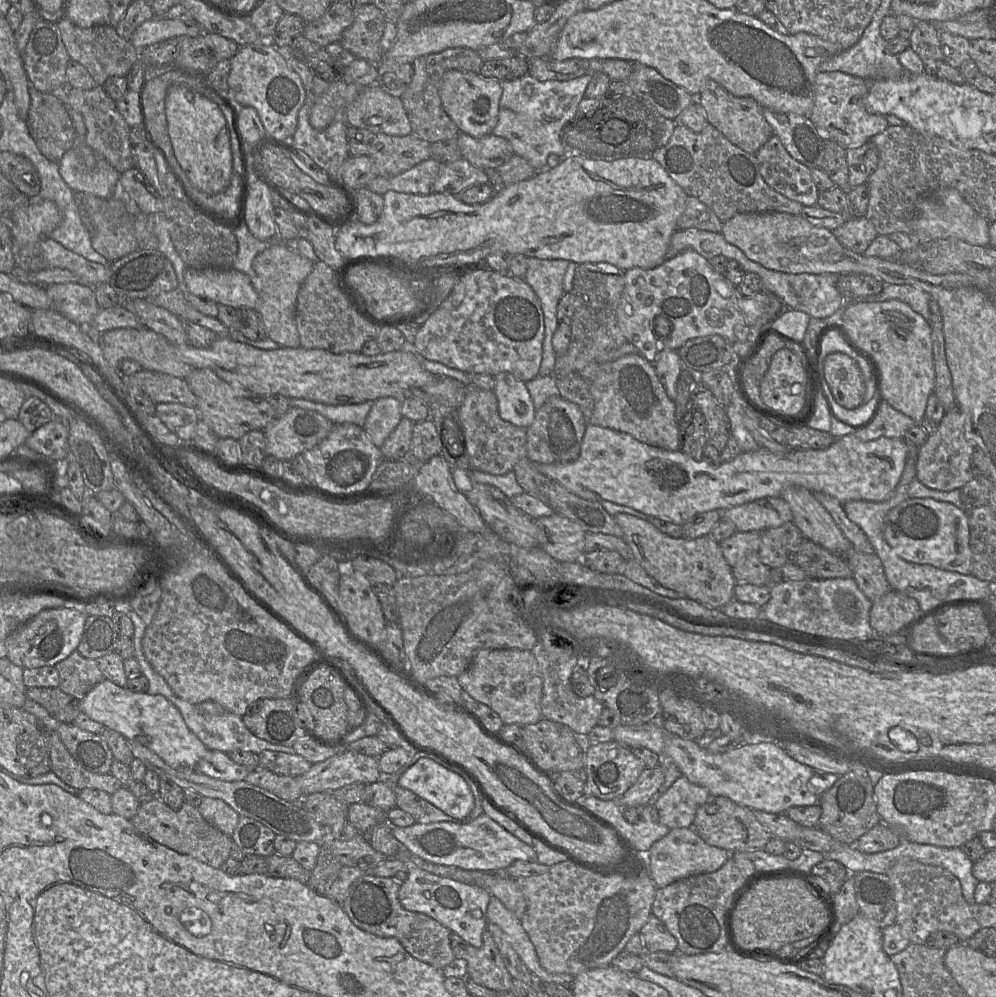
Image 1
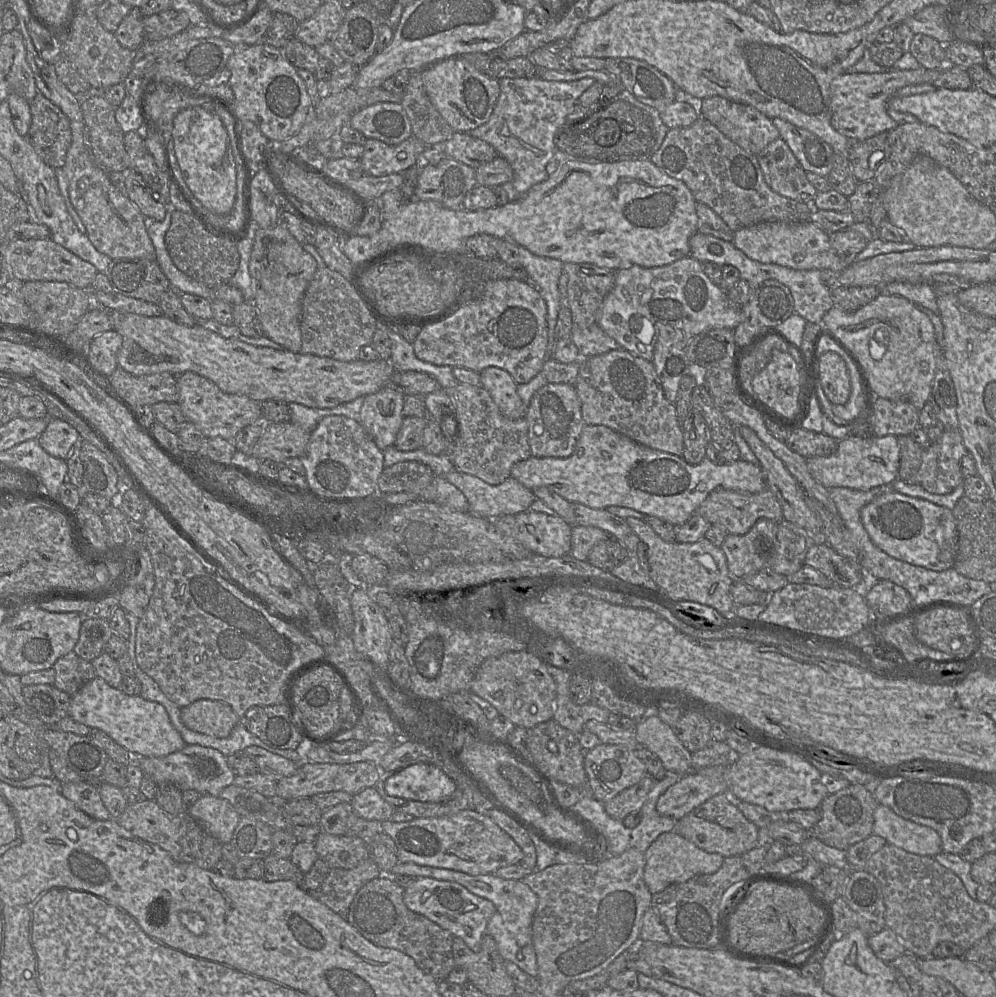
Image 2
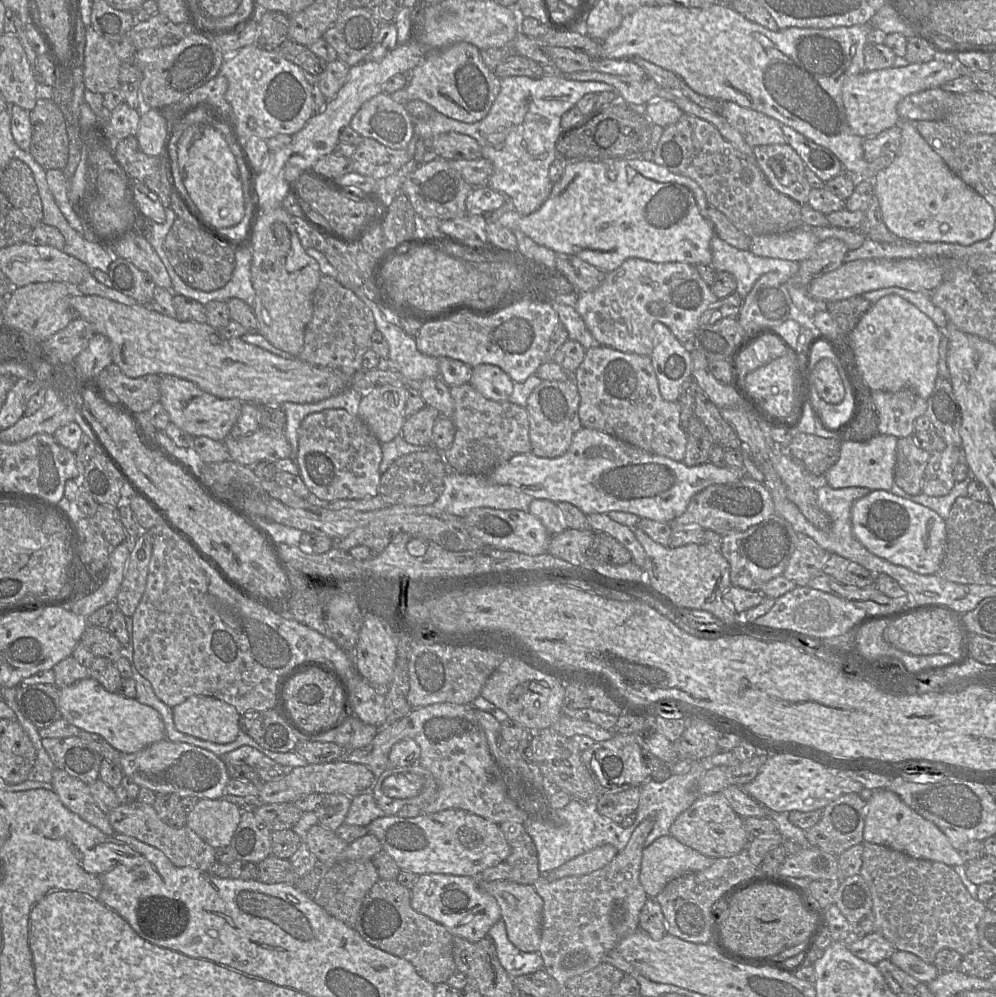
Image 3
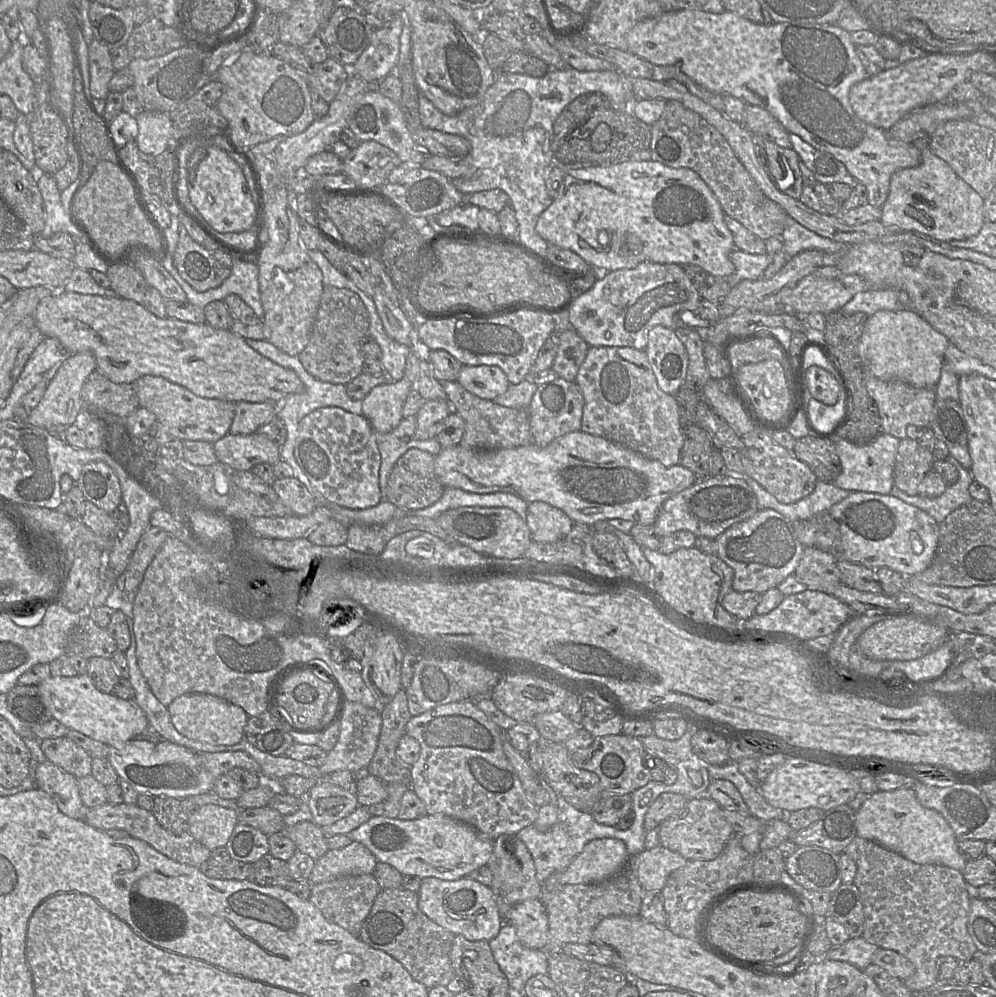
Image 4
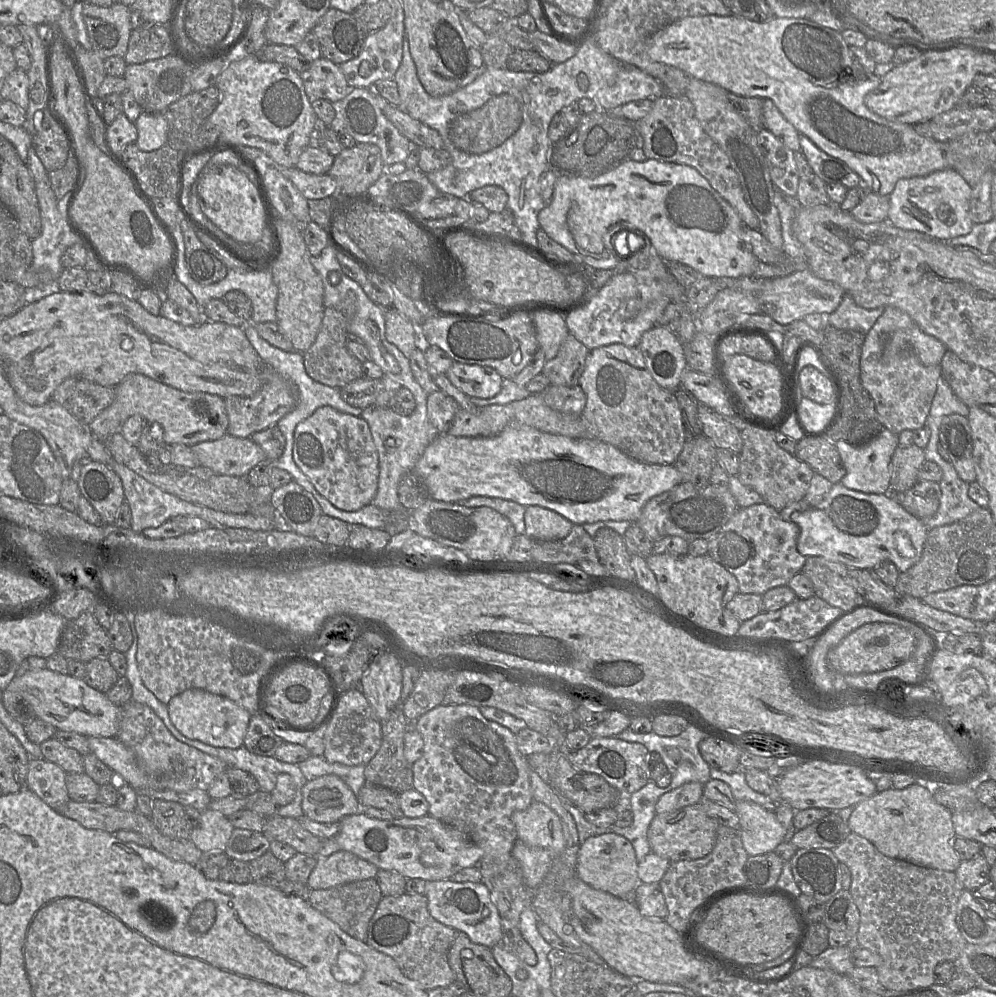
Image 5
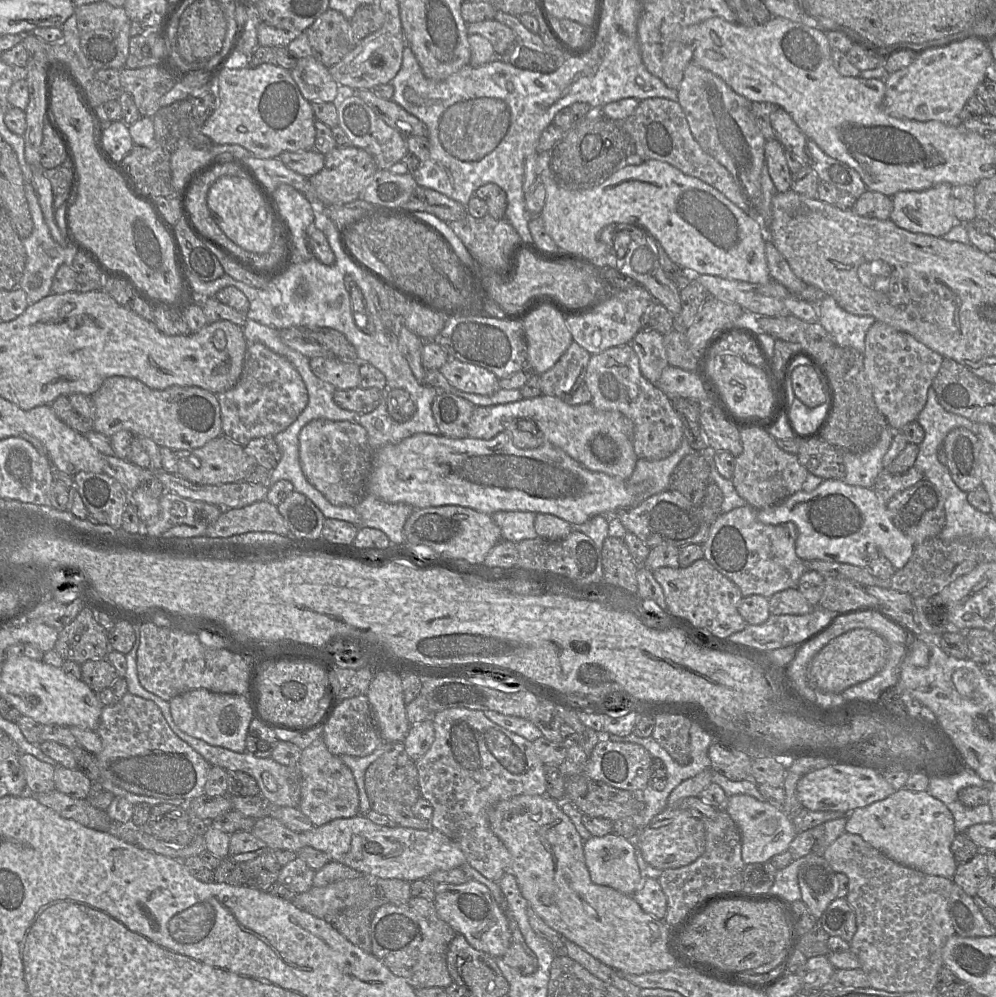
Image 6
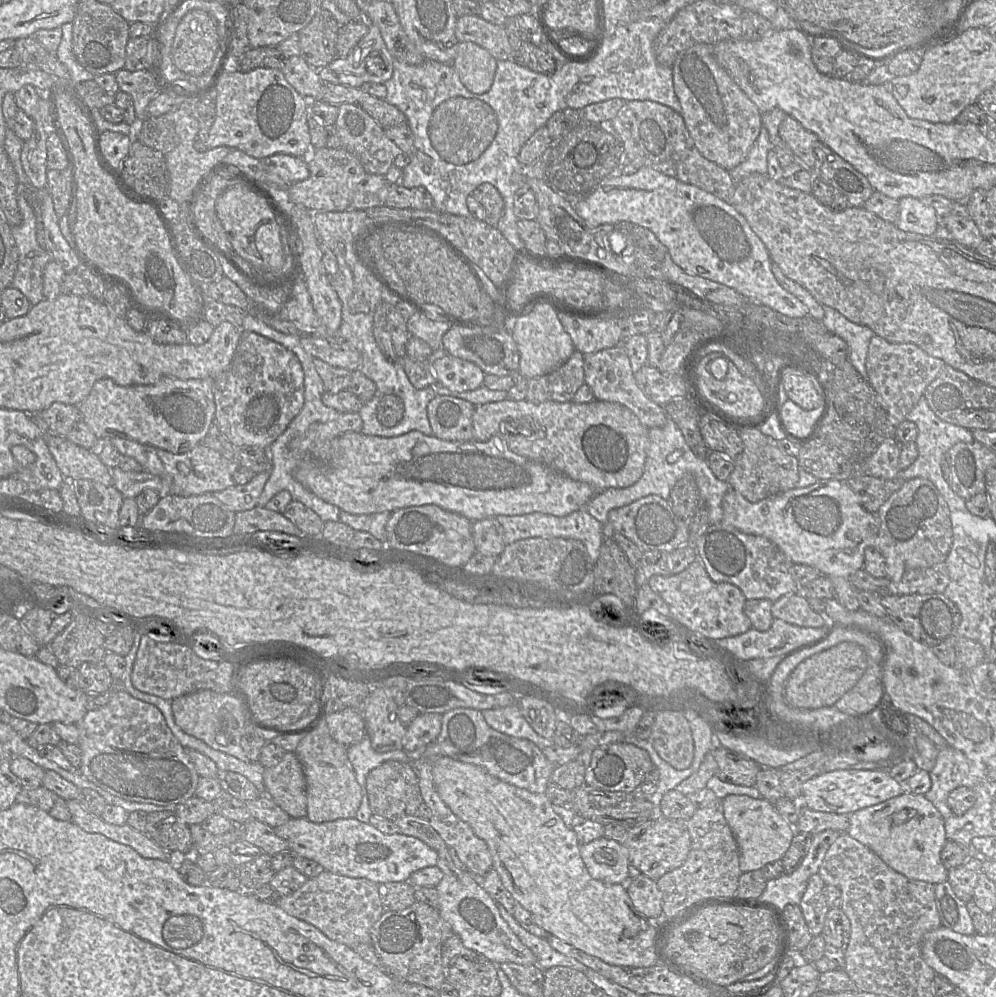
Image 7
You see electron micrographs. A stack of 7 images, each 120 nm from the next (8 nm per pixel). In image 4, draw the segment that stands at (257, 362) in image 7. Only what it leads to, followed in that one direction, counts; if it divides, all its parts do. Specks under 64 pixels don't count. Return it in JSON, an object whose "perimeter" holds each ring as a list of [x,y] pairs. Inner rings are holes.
{"perimeter":[[[237,402],[235,403],[235,417],[229,433],[234,435],[255,433],[277,415],[277,410],[278,404],[273,402]]]}

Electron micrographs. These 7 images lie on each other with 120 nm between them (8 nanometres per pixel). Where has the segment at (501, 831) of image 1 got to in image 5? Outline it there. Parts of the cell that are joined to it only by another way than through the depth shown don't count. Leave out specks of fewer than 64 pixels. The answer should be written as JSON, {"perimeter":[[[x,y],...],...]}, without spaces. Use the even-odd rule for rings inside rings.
{"perimeter":[[[359,812],[342,818],[340,830],[332,839],[341,850],[355,854],[379,869],[398,872],[407,879],[425,881],[450,879],[463,868],[478,866],[484,855],[483,850],[463,831],[429,814],[417,818],[403,816],[379,820]]]}

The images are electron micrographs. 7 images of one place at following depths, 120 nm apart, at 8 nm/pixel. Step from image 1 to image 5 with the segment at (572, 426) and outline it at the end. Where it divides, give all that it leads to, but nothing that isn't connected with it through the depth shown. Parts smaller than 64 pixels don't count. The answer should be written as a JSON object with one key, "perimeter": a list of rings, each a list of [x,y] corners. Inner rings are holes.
{"perimeter":[[[549,385],[541,396],[548,407],[564,414],[581,415],[586,405],[586,395],[579,385]]]}

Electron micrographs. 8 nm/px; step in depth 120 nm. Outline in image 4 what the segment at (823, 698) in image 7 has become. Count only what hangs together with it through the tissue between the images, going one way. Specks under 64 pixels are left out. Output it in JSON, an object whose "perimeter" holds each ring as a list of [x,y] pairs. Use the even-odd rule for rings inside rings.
{"perimeter":[[[889,617],[868,627],[857,639],[857,651],[872,660],[908,661],[937,650],[947,641],[947,633],[940,626],[927,624],[910,617]]]}

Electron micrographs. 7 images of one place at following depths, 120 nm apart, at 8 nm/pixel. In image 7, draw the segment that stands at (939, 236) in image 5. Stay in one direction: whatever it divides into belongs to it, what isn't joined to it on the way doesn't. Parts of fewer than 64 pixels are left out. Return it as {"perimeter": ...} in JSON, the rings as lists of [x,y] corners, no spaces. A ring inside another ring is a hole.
{"perimeter":[[[904,197],[899,200],[899,212],[894,225],[904,232],[933,236],[940,219],[926,199]]]}

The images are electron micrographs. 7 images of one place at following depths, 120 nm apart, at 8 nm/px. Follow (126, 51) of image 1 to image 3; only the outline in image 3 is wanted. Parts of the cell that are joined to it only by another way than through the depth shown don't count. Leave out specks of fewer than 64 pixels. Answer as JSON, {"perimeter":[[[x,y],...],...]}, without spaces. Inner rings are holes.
{"perimeter":[[[92,26],[86,28],[84,48],[84,85],[91,92],[105,94],[120,87],[122,61],[116,56],[113,43],[99,35]]]}

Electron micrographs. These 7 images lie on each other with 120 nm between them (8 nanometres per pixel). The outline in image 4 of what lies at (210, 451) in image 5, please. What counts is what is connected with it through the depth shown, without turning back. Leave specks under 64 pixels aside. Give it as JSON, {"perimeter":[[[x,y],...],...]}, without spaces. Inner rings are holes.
{"perimeter":[[[257,432],[248,435],[228,433],[213,447],[218,461],[236,470],[251,471],[257,464],[274,465],[280,460],[280,447]]]}

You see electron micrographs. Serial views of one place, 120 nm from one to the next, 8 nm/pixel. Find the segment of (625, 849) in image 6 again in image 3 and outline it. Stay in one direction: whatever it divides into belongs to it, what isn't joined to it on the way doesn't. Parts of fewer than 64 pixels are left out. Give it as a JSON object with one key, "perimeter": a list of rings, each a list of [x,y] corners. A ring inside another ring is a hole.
{"perimeter":[[[610,844],[598,846],[543,876],[549,881],[554,881],[569,876],[587,875],[609,864],[617,853],[618,850]]]}

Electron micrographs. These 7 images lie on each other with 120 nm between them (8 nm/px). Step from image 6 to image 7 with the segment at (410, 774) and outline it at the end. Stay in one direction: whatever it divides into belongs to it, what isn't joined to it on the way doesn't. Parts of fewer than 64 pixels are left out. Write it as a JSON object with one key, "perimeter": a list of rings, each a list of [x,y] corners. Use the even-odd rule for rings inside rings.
{"perimeter":[[[388,760],[375,767],[367,775],[366,789],[372,815],[391,821],[404,815],[416,815],[423,802],[416,771],[408,762]]]}

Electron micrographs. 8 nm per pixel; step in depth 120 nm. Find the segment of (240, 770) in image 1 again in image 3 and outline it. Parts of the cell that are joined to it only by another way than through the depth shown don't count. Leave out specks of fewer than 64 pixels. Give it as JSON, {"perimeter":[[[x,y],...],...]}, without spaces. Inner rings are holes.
{"perimeter":[[[168,739],[155,742],[135,753],[124,753],[120,767],[124,775],[138,786],[155,793],[176,793],[181,798],[195,796],[199,799],[221,799],[230,779],[227,764],[222,757],[204,748]]]}

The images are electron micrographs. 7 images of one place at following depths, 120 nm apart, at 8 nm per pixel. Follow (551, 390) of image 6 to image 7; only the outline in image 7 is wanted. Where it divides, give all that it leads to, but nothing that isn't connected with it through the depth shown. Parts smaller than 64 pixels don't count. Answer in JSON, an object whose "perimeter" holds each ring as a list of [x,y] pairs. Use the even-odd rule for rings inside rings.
{"perimeter":[[[575,350],[571,357],[554,371],[529,379],[526,400],[532,403],[572,402],[584,383],[584,354]]]}

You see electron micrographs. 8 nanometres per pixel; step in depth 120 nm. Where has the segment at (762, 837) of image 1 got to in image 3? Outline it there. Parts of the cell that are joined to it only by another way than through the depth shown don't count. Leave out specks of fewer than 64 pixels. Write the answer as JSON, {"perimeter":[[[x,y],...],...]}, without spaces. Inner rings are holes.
{"perimeter":[[[721,792],[698,797],[676,818],[669,834],[682,844],[714,859],[732,857],[744,850],[750,841],[742,818],[733,811]]]}

